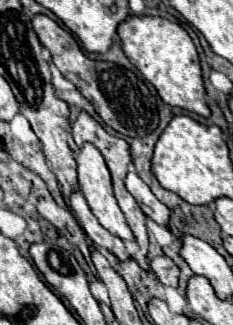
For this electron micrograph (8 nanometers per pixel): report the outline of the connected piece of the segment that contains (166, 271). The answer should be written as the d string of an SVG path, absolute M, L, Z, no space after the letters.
M160 255L160 257L154 257L150 261L150 269L154 271L156 279L164 285L164 287L176 287L178 285L178 275L180 275L180 269L174 265L174 261L166 255Z

